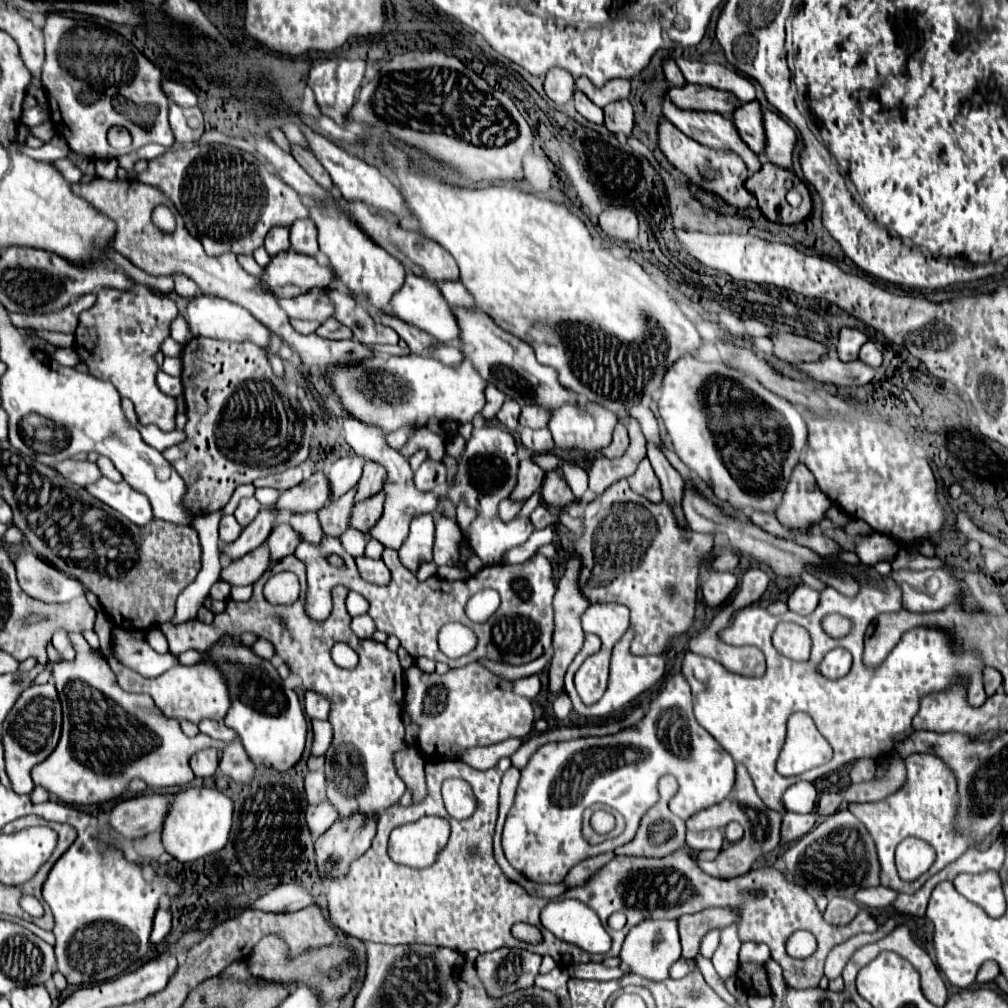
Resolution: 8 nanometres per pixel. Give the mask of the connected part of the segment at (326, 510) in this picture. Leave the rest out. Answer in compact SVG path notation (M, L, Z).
M349 490L349 494L341 496L337 502L325 504L317 512L321 530L325 536L341 536L349 528L349 514L353 510L353 494L355 490Z

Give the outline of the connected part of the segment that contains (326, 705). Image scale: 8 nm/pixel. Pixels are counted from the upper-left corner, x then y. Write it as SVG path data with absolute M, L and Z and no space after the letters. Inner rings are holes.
M307 690L307 694L305 694L305 712L307 712L307 716L311 720L313 718L327 720L329 708L331 708L331 702L325 696L321 696L321 694L313 692L313 690Z

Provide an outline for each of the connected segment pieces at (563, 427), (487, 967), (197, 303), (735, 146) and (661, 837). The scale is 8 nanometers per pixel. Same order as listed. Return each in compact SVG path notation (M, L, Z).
M585 402L577 406L563 406L549 420L549 430L553 434L555 446L559 450L579 450L579 452L599 452L611 442L611 434L615 430L617 416L597 404Z
M499 948L477 956L477 976L489 996L499 998L521 988L529 988L539 974L541 956L517 948Z
M199 296L199 298L193 298L193 302L189 302L187 322L193 336L209 336L209 338L233 340L233 342L253 342L261 348L267 348L273 336L269 328L263 326L257 318L253 318L253 314L247 312L245 308L233 302L227 302L223 298L213 298L213 296Z
M667 96L661 102L661 110L663 110L663 116L671 124L675 124L679 130L683 130L683 134L691 136L693 140L697 140L705 146L711 146L711 148L719 148L719 150L729 148L729 150L737 152L743 158L743 162L747 164L751 174L761 168L759 156L739 138L731 118L725 118L717 112L681 110Z
M659 802L643 816L633 842L617 848L615 854L663 858L683 846L685 822L667 808L667 802Z

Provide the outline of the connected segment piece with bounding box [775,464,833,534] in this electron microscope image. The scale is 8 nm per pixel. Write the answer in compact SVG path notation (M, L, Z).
M799 464L793 472L793 478L783 494L783 504L777 508L777 520L799 534L825 520L827 510L833 504L817 486L813 474L805 464Z

